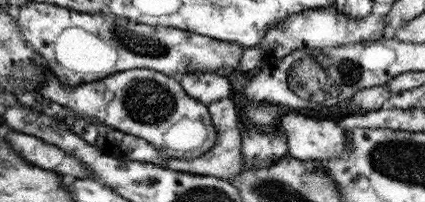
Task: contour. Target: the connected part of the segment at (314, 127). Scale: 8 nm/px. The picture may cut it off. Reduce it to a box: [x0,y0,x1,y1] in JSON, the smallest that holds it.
[276,114,345,161]

